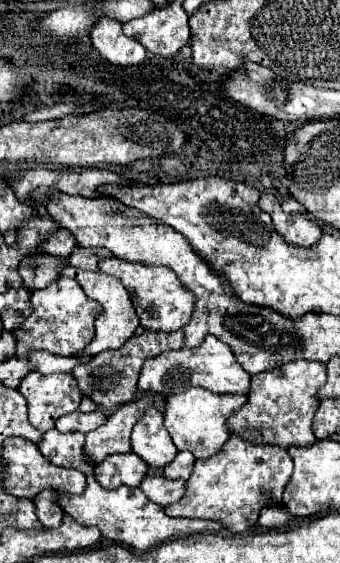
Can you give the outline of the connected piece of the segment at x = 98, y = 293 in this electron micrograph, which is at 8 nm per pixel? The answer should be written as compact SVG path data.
M74 267L64 269L62 273L74 277L74 279L80 283L80 287L84 289L86 297L92 299L92 301L96 301L96 303L100 303L100 305L102 305L102 311L104 311L102 317L98 317L98 321L94 323L94 327L96 327L94 339L92 339L82 351L78 351L74 357L96 355L96 353L100 353L100 351L104 351L104 349L116 349L116 347L124 345L124 343L134 335L134 329L138 327L138 317L136 317L136 313L134 313L134 309L132 309L132 301L130 301L130 295L126 293L124 285L122 285L120 281L116 281L116 277L112 277L112 275L94 273L94 271L84 271L84 269L74 269Z

